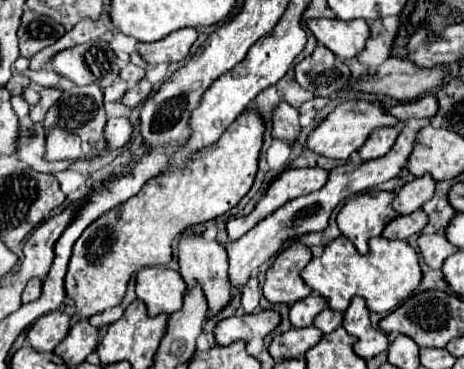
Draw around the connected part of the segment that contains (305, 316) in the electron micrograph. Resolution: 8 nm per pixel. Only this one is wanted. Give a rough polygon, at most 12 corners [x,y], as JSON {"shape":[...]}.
{"shape":[[317,292],[291,306],[289,320],[295,328],[311,326],[327,308]]}

